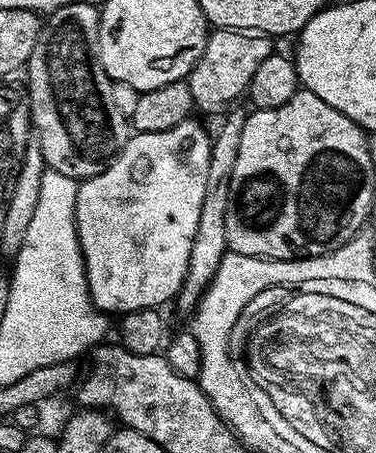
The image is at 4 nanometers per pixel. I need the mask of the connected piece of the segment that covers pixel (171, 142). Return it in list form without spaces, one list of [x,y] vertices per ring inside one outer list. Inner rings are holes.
[[[189,117],[168,131],[133,134],[119,148],[120,156],[97,175],[83,180],[76,192],[76,232],[80,234],[80,254],[88,275],[88,296],[100,313],[123,313],[143,307],[159,308],[167,299],[175,300],[184,283],[202,197],[206,197],[206,177],[210,173],[212,139]]]

